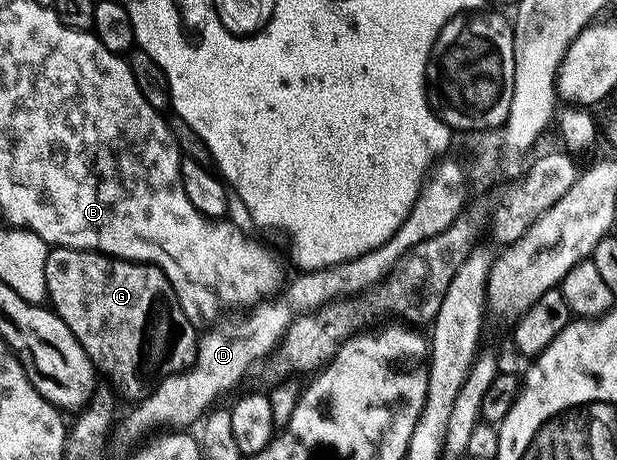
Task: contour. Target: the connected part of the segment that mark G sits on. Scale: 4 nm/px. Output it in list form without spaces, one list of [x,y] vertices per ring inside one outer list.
[[[54,247],[51,248],[46,255],[44,279],[46,280],[46,295],[49,308],[53,309],[56,315],[60,315],[60,319],[64,319],[64,323],[68,323],[68,331],[72,331],[72,335],[76,335],[76,339],[80,339],[80,347],[84,347],[84,351],[88,355],[90,362],[94,364],[95,370],[97,370],[101,376],[103,373],[104,376],[111,377],[111,379],[114,380],[114,382],[112,382],[113,388],[117,390],[123,398],[125,398],[124,396],[131,397],[132,402],[138,403],[143,397],[149,396],[165,377],[171,376],[176,372],[182,372],[185,368],[192,365],[194,357],[197,355],[200,333],[198,329],[194,330],[195,322],[192,318],[188,315],[184,315],[184,311],[172,291],[172,283],[166,278],[164,271],[160,271],[160,267],[146,265],[142,261],[124,261],[120,257],[107,257],[104,253],[96,253],[88,249],[64,249]]]

